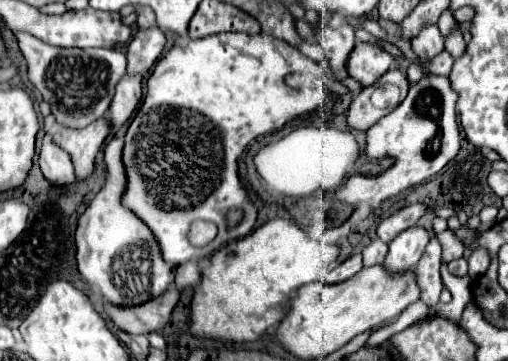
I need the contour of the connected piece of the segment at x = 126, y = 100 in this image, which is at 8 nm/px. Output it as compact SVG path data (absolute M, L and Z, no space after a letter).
M124 75L122 81L116 85L116 95L112 99L112 105L106 113L106 121L112 129L120 129L130 115L134 113L140 97L142 97L142 87L140 87L142 77L128 77Z

